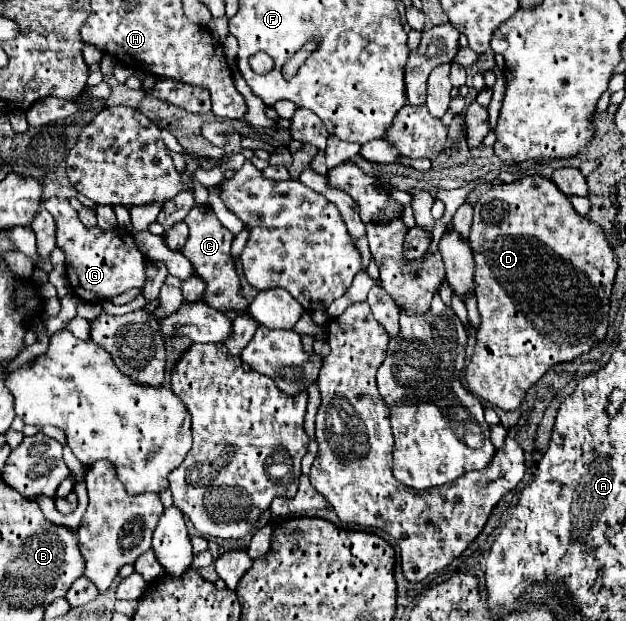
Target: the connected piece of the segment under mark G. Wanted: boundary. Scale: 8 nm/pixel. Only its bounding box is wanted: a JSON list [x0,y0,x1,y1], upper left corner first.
[44,196,146,302]

